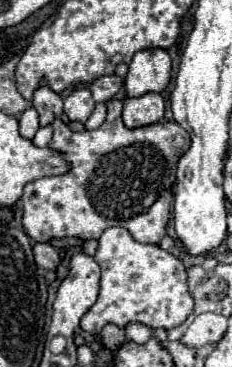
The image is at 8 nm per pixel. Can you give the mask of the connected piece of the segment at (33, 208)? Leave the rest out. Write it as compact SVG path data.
M108 100L108 116L104 124L96 130L86 132L72 132L60 118L54 120L54 138L50 148L62 152L68 164L72 166L70 172L62 176L40 178L28 182L24 186L22 204L24 204L24 230L34 242L50 242L50 238L66 238L78 236L82 240L100 238L100 234L110 226L126 228L138 242L142 244L156 244L166 234L166 224L170 216L170 202L172 202L172 184L176 182L176 156L188 148L188 136L184 136L184 128L176 122L158 122L142 128L126 128L122 122L122 100Z

